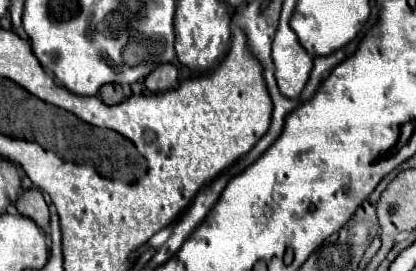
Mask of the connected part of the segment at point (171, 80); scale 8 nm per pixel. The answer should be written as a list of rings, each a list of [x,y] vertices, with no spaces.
[[[162,63],[160,67],[156,67],[156,71],[152,71],[152,75],[146,77],[144,85],[148,91],[168,91],[174,89],[178,83],[178,69],[172,63]]]

